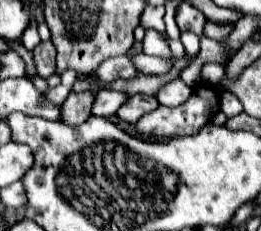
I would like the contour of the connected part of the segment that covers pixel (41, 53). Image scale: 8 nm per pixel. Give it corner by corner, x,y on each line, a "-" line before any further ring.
51,40
41,42
33,52
35,52
35,62
37,62
37,72
39,72
39,76
41,76
41,78
53,76
55,70
57,70
57,66
55,66
55,56
57,56
57,52
55,52
53,42
51,42

